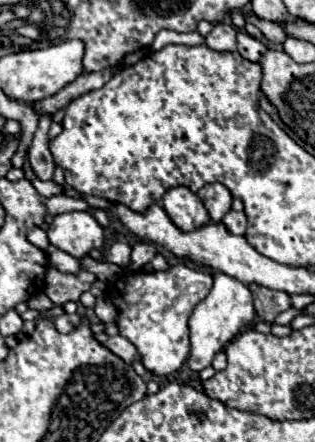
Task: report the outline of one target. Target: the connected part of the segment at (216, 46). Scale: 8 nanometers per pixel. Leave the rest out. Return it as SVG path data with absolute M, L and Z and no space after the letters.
M215 24L213 30L207 34L205 44L211 50L217 52L235 52L237 50L237 40L235 40L235 28L231 24Z

